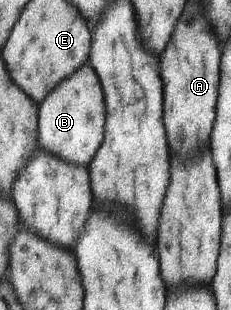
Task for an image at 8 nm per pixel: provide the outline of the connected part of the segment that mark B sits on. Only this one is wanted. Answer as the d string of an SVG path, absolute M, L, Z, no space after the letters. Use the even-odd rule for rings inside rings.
M91 65L64 79L39 105L40 147L70 164L89 165L104 142L105 92Z

